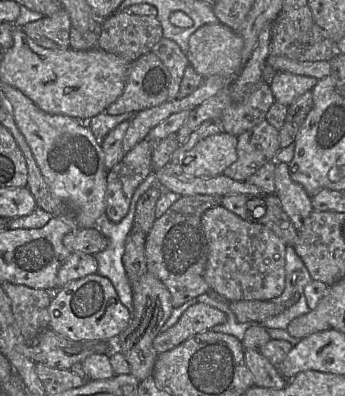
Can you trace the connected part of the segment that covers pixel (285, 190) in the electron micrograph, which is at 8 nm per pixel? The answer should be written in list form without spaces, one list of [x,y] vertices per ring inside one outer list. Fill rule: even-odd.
[[[287,163],[276,164],[275,194],[294,227],[299,231],[314,208],[311,197],[305,189],[290,177],[289,164]]]

